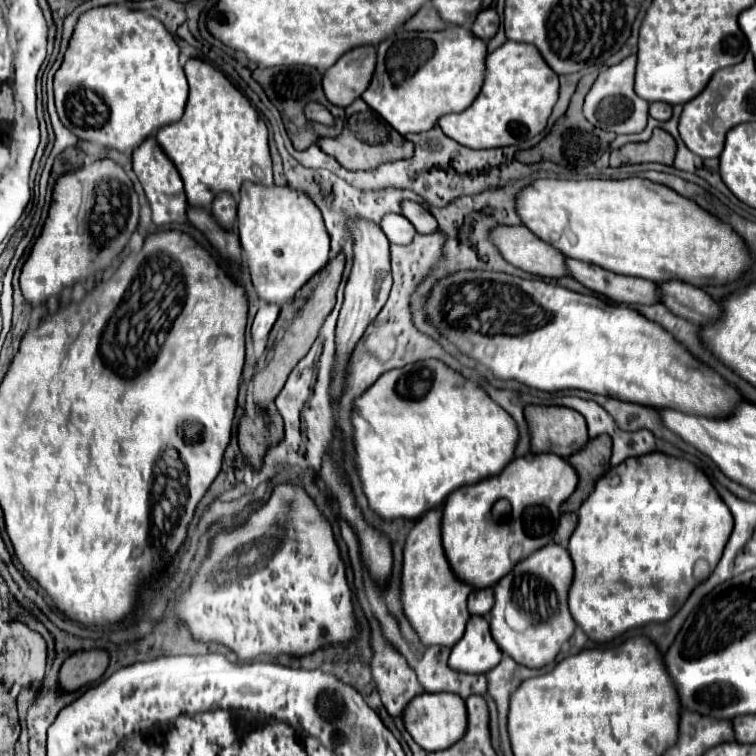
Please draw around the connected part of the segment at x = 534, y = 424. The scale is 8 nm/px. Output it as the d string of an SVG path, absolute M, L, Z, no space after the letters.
M526 406L524 418L530 432L530 450L532 452L554 452L560 458L568 458L582 450L588 442L586 434L586 420L572 408L566 406Z

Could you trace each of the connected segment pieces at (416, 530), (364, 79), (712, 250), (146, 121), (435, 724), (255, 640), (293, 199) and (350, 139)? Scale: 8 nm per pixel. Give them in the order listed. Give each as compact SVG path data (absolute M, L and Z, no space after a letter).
M430 510L406 536L400 586L404 614L424 646L452 648L462 638L470 618L466 610L468 594L470 588L462 586L462 582L450 574L450 566L446 566L446 558L442 558L442 546L438 546L438 510Z
M358 46L342 54L338 62L330 66L322 76L326 98L336 106L346 108L370 84L374 62L376 62L374 46Z
M538 178L524 186L516 196L516 212L526 228L530 228L546 244L560 250L566 258L576 258L588 264L608 268L624 276L640 276L652 282L666 278L678 278L692 286L702 284L726 284L736 280L748 266L750 254L742 238L724 222L706 214L700 206L694 206L688 198L674 194L674 190L646 182L644 178L626 180L560 180Z
M110 4L88 10L78 18L64 62L54 76L54 96L60 122L80 140L96 142L118 152L138 148L162 126L182 118L188 100L188 82L178 62L178 44L162 22L146 12L130 10L124 4Z
M420 694L412 698L412 702L404 710L404 726L414 738L418 746L426 752L446 750L462 738L462 730L466 730L466 706L464 700L456 694Z
M282 484L270 496L270 502L250 514L246 524L234 532L222 532L214 538L210 554L194 578L190 590L176 598L174 610L186 622L194 638L202 642L220 642L232 648L240 660L262 654L308 654L328 642L348 642L356 632L350 588L344 576L338 546L330 524L314 508L302 488Z
M248 182L242 188L240 202L238 202L238 232L240 232L242 250L246 254L246 264L250 270L252 284L258 292L258 298L266 304L284 306L294 302L296 292L328 262L330 236L326 234L322 214L306 194L298 194L292 188L282 188L282 186L264 188Z
M346 126L336 138L320 138L318 148L330 156L334 156L348 170L370 170L382 162L410 158L414 152L414 144L406 138L388 140L380 146L370 146L358 140Z

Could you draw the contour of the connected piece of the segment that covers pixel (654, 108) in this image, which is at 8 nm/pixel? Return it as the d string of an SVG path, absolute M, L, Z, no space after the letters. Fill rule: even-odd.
M652 102L650 104L650 116L656 120L670 120L672 106L666 102Z

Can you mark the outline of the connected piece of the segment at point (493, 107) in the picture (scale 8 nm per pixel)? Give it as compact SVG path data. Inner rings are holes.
M504 42L486 56L484 84L476 100L458 114L446 114L438 126L446 136L468 148L500 148L534 138L546 128L548 116L558 100L558 76L546 66L534 46Z

